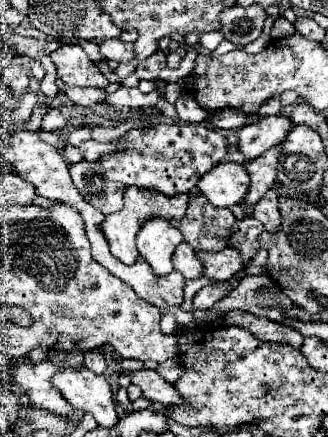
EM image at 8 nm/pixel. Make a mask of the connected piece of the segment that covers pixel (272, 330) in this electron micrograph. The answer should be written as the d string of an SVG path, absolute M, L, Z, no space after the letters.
M256 319L252 323L252 329L256 333L256 337L260 341L278 341L278 343L288 343L296 349L302 347L304 337L300 333L296 333L292 327L284 325L284 323L274 323L274 321L266 321L266 319Z

